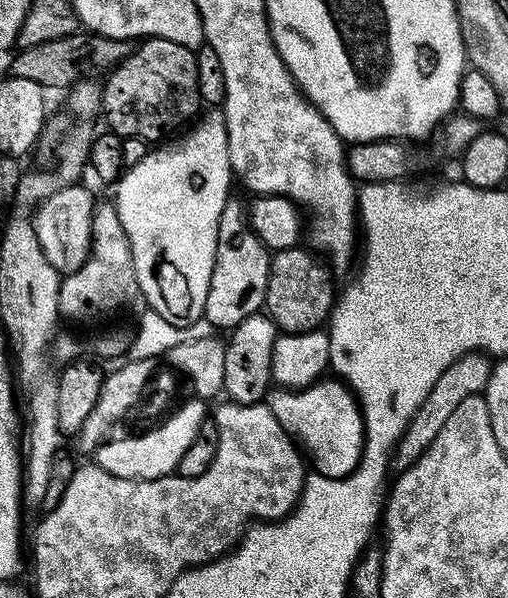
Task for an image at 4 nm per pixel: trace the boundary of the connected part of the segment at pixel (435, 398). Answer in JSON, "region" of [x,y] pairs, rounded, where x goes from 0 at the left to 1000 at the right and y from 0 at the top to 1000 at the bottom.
{"region":[[[949,587],[921,589],[917,595],[906,595],[896,602],[892,612],[884,612],[884,619],[876,619],[876,625],[860,632],[860,639],[852,639],[852,652],[844,652],[844,666],[829,672],[821,692],[813,692],[797,726],[785,734],[785,744],[778,747],[774,776],[780,784],[791,786],[813,779],[813,773],[848,744],[852,732],[868,726],[868,712],[876,712],[876,704],[892,694],[892,686],[900,686],[900,679],[915,666],[949,657],[951,649],[963,639],[969,607],[969,597]]]}

